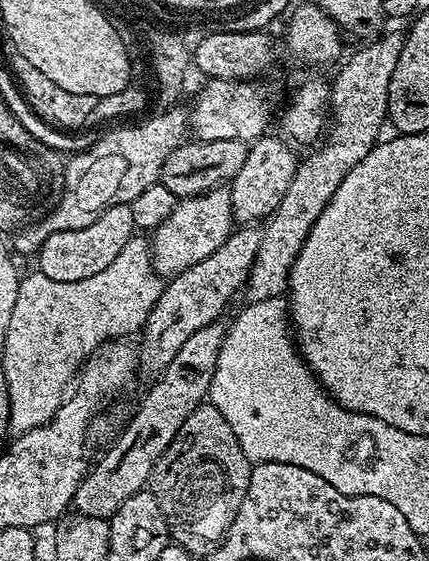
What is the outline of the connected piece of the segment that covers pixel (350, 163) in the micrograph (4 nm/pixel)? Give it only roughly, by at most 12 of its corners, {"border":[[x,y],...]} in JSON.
{"border":[[399,31],[329,84],[331,123],[261,228],[243,289],[284,297],[291,266],[389,114]]}

